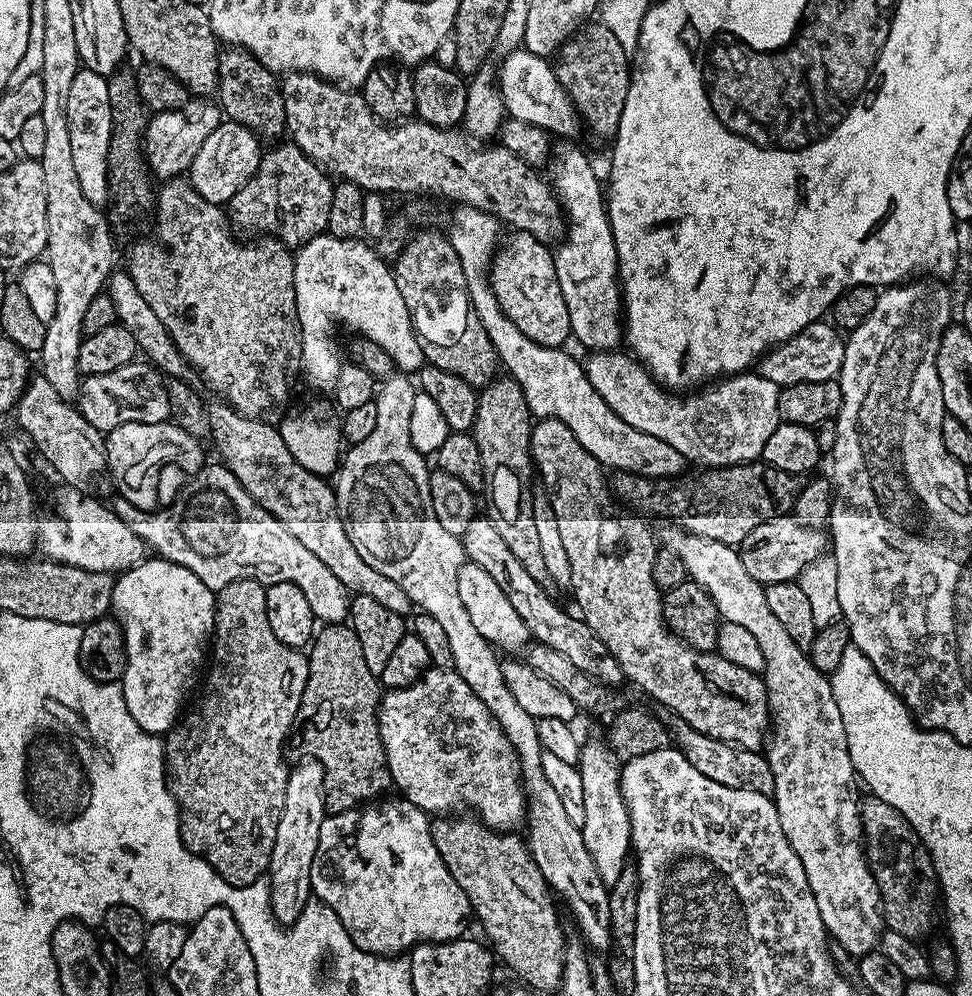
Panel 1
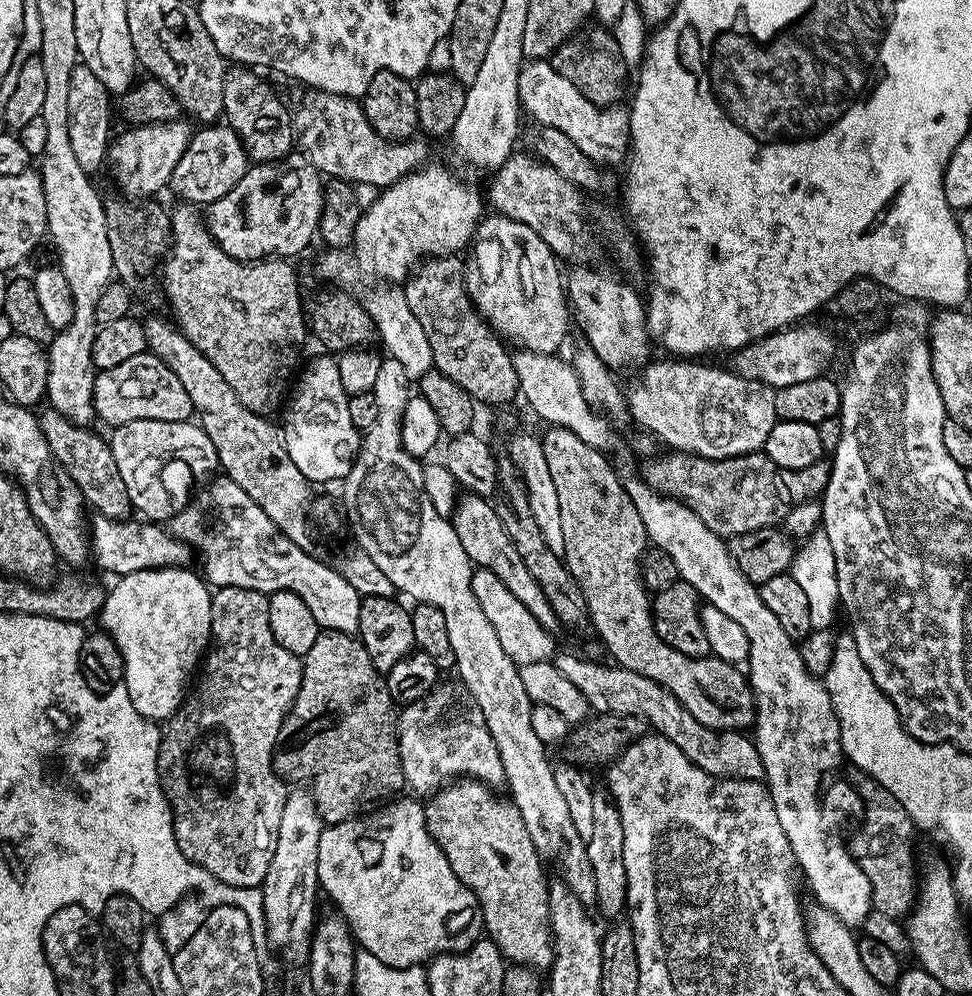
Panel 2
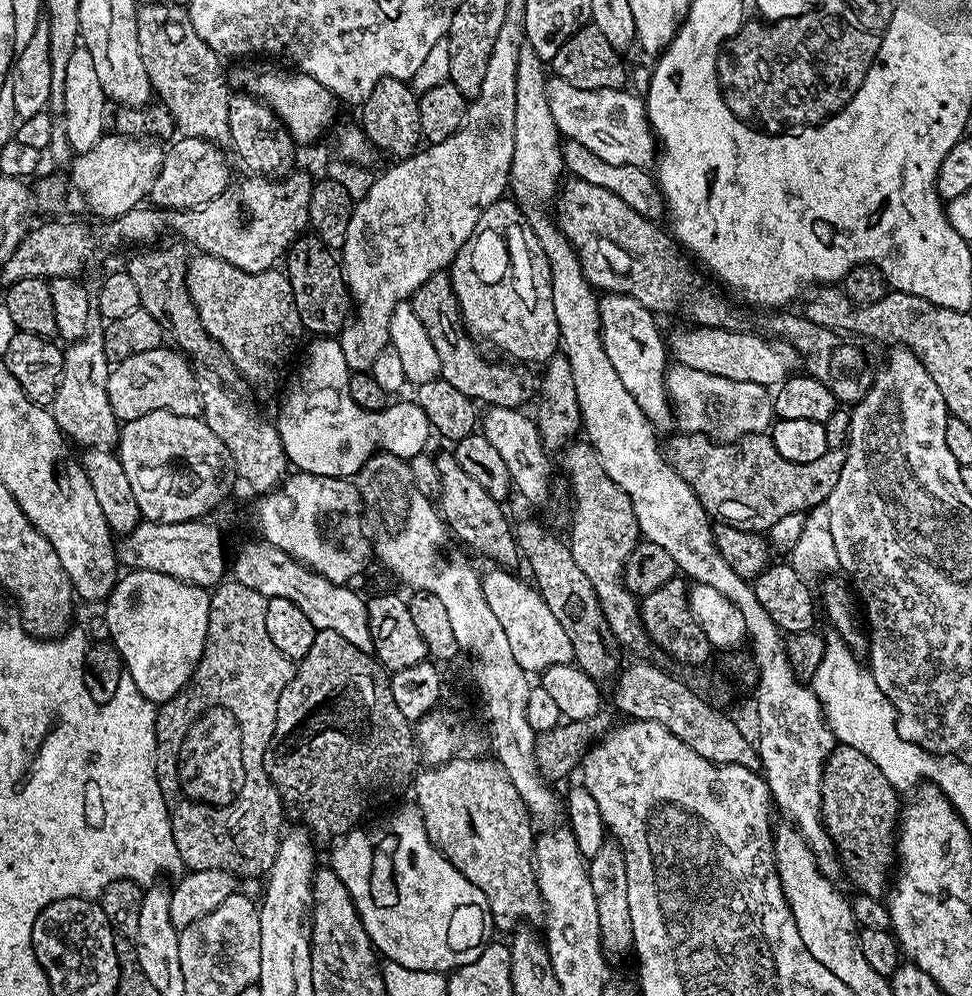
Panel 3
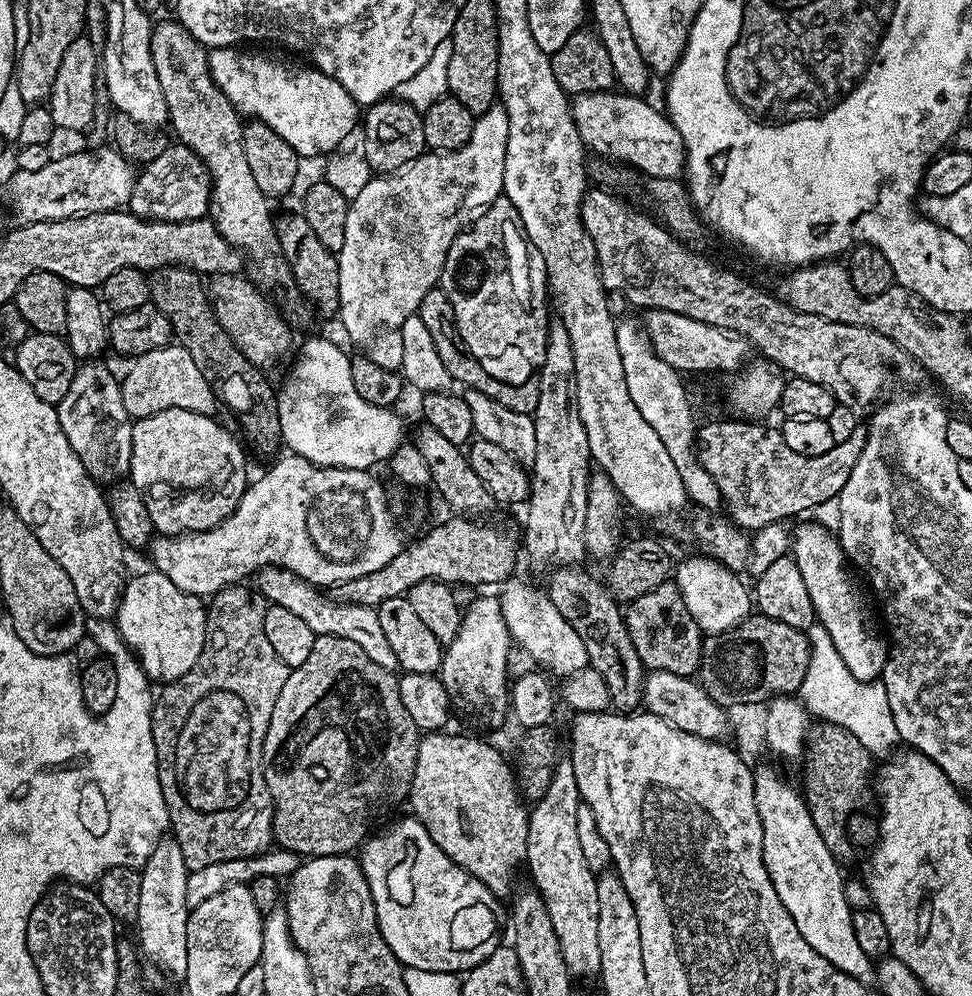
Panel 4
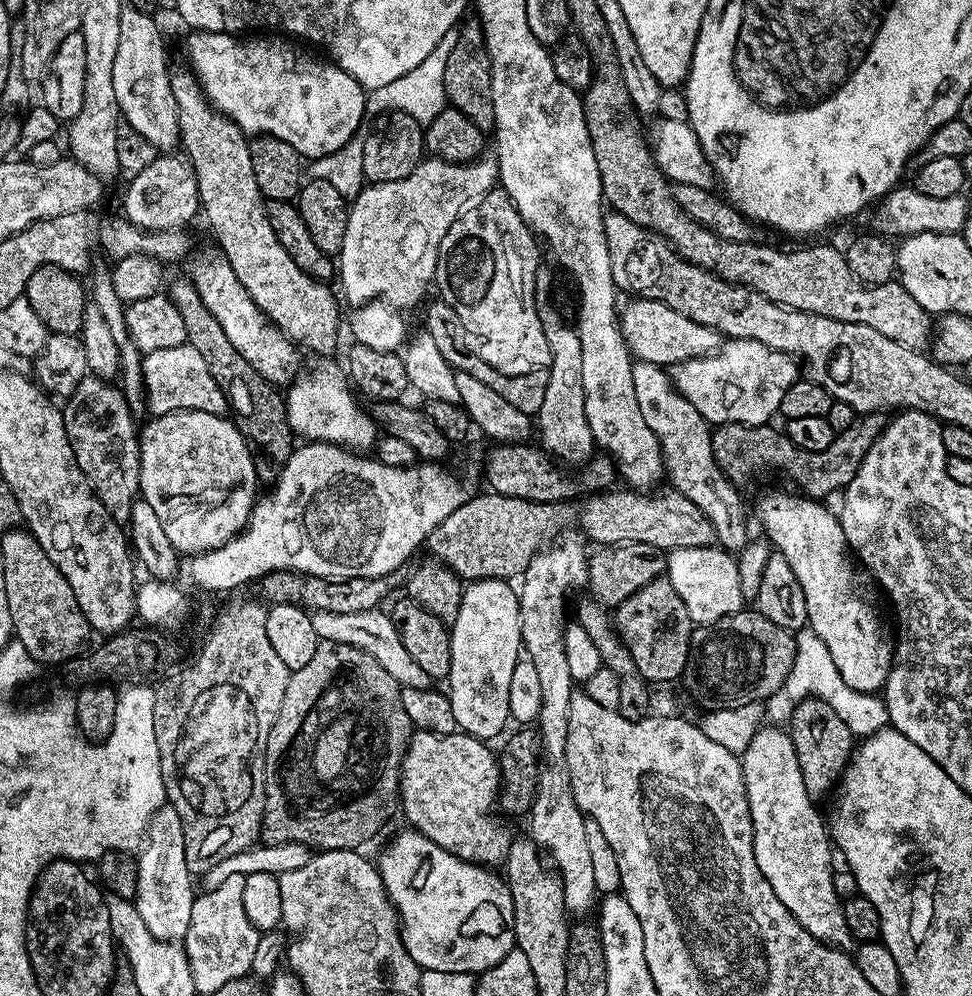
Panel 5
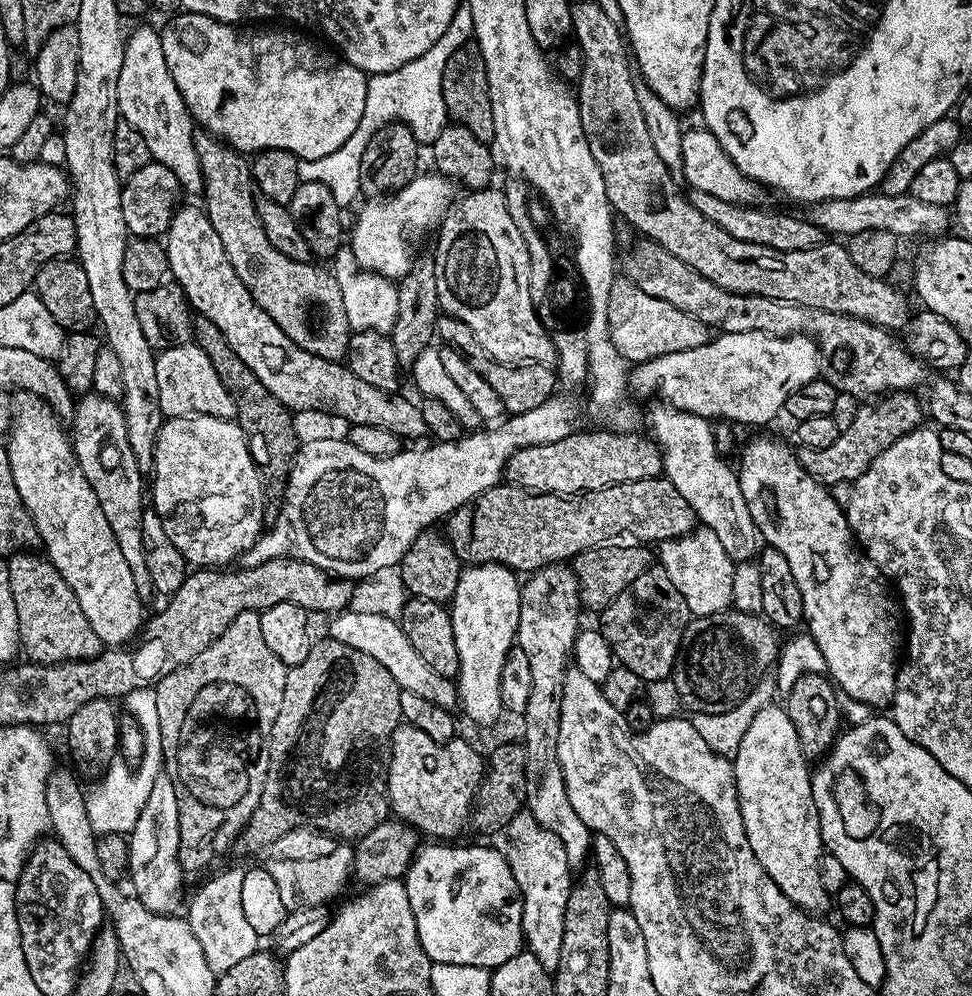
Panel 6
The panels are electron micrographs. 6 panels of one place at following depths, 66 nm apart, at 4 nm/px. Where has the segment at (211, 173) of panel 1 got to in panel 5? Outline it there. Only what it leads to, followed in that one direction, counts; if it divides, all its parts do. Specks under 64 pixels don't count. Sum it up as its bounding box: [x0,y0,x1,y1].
[122,154,201,232]

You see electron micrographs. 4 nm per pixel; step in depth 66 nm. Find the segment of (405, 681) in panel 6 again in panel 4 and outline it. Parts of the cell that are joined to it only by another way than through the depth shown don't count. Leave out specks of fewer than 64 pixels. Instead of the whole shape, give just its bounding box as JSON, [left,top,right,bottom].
[255,568,397,670]

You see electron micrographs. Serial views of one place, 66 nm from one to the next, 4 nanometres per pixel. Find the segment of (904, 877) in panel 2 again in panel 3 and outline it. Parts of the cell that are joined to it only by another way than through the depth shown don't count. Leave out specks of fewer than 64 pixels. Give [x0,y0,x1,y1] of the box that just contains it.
[820,743,902,897]

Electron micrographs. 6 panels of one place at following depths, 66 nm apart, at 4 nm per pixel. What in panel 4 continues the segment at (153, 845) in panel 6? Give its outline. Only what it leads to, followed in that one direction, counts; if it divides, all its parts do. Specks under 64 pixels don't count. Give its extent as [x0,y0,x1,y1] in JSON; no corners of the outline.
[134,838,190,978]

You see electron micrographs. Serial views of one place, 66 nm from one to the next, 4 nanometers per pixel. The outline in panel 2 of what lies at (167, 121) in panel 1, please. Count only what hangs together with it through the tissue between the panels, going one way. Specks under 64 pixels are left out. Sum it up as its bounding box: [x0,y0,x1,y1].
[106,118,194,198]

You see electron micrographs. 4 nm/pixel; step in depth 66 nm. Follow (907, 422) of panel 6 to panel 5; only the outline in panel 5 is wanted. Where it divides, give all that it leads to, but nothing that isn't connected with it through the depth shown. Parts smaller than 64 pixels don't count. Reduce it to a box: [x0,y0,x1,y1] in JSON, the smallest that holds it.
[712,414,886,498]

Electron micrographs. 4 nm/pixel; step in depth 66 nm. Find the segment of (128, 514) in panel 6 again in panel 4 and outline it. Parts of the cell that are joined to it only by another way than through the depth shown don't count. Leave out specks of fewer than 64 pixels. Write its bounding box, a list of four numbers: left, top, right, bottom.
[56,362,133,482]

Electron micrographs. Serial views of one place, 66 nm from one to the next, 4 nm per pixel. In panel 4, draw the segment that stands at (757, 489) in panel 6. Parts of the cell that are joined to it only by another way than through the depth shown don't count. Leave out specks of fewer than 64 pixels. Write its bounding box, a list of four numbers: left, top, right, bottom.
[790,522,888,681]

